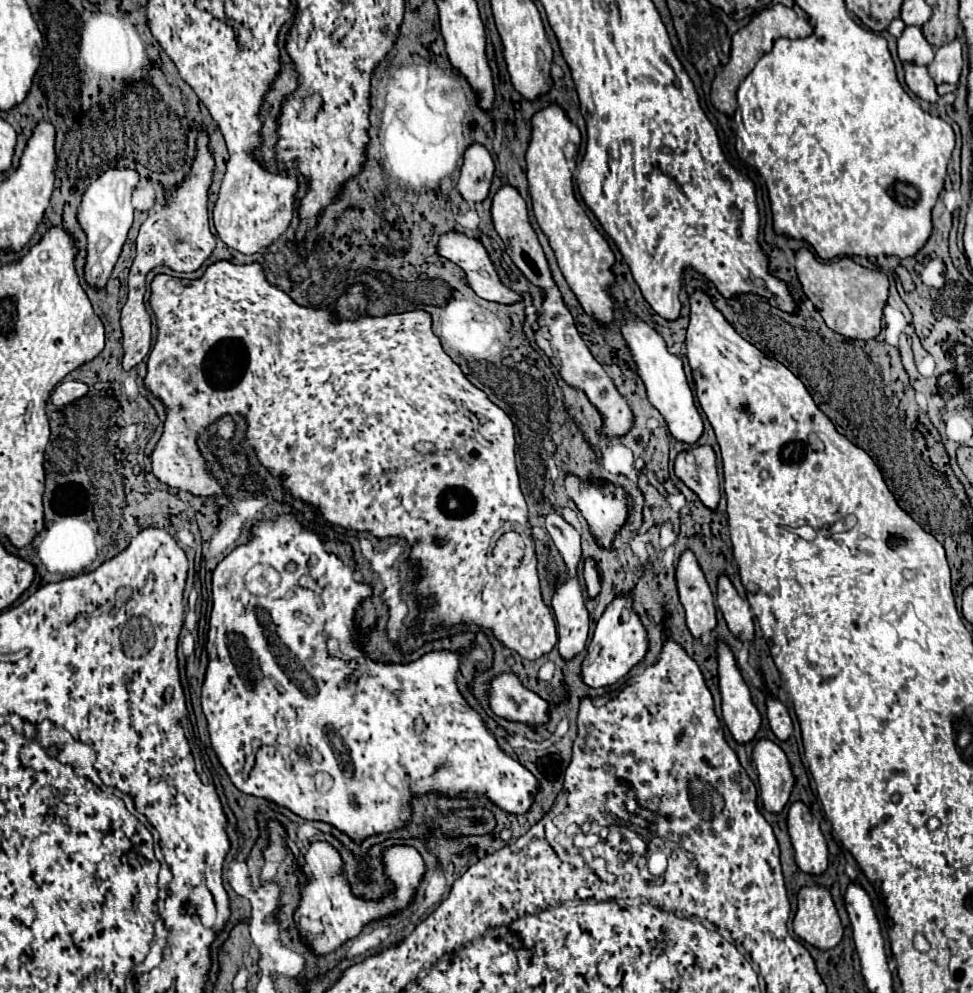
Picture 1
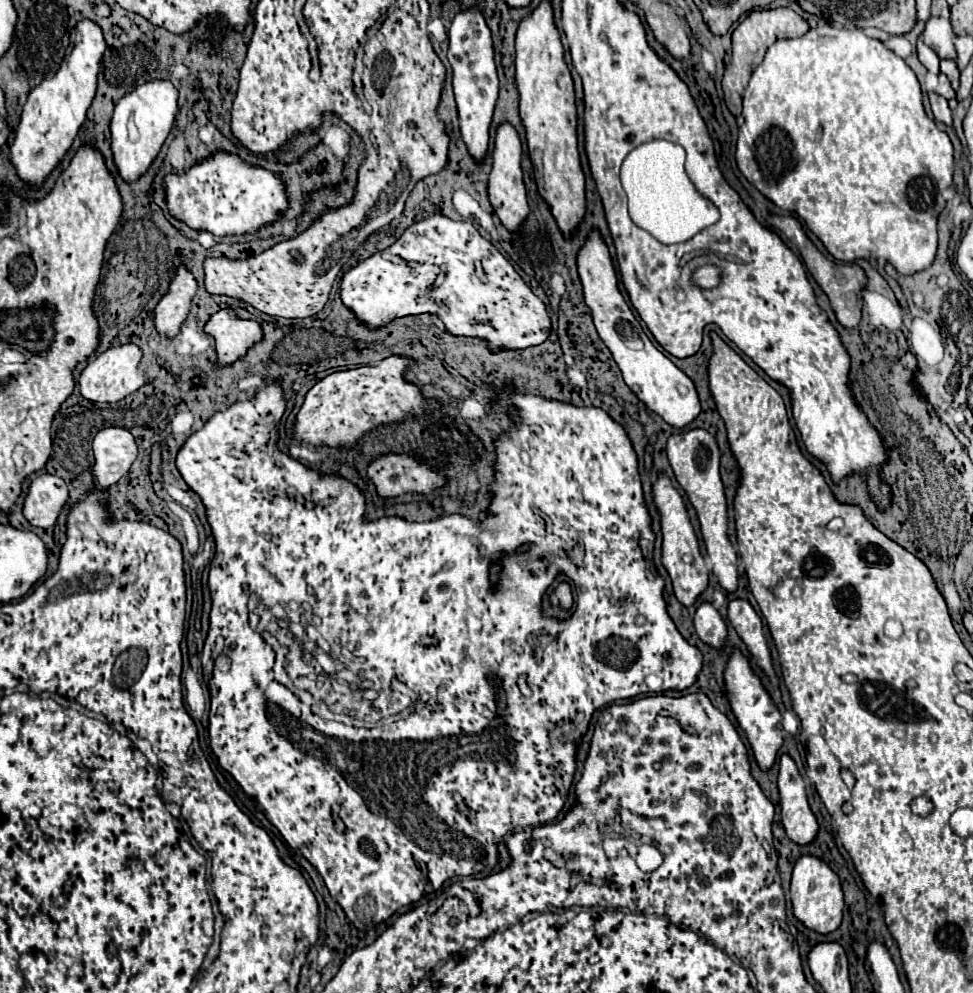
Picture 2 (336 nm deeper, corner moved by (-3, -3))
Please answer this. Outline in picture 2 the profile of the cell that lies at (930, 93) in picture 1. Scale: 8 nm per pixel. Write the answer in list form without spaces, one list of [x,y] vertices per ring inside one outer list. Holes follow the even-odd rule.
[[[930,92],[930,104],[932,104],[932,112],[934,112],[934,118],[938,122],[944,122],[946,126],[952,126],[952,112],[948,108],[948,102],[944,98],[940,98],[938,94]]]

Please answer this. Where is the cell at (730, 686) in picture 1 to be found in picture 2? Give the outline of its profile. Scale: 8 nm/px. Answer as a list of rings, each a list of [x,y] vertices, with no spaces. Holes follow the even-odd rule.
[[[702,602],[694,614],[694,628],[702,642],[714,648],[722,648],[726,640],[726,624],[718,610],[710,602]]]

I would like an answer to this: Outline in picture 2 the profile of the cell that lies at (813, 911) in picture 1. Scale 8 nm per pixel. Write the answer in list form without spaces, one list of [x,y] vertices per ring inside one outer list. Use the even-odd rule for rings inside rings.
[[[804,854],[796,860],[794,872],[792,872],[792,886],[790,886],[790,900],[794,908],[794,916],[808,926],[810,930],[816,930],[820,934],[828,934],[836,930],[842,922],[842,910],[844,910],[844,898],[842,898],[842,886],[838,876],[830,870],[830,866],[810,854]]]

